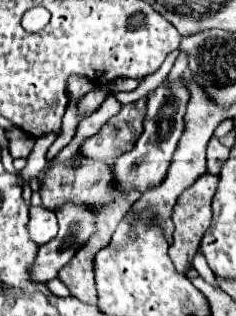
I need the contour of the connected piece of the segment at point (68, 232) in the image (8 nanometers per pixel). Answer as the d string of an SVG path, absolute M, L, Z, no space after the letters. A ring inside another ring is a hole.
M66 204L56 212L56 216L60 230L54 242L48 242L38 248L36 260L30 270L32 282L38 284L56 278L58 270L72 258L72 254L80 248L80 244L84 244L90 238L94 230L92 214L88 214L88 210L80 210L78 206Z

